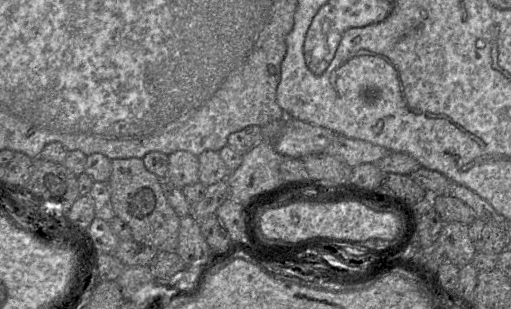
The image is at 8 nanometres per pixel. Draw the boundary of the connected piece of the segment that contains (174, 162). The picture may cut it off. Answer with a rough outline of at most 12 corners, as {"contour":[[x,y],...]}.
{"contour":[[169,154],[167,178],[178,188],[199,181],[198,156]]}

